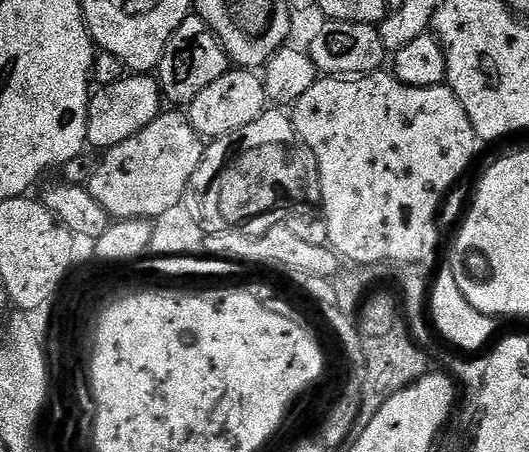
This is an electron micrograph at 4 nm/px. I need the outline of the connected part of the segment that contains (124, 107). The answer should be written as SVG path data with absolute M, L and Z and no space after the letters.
M126 75L116 83L101 86L90 99L86 124L89 148L105 151L132 139L132 135L144 131L144 127L148 127L148 123L152 123L152 119L156 119L163 109L162 87L153 76Z

